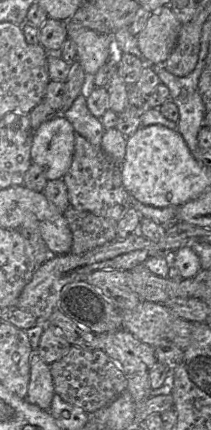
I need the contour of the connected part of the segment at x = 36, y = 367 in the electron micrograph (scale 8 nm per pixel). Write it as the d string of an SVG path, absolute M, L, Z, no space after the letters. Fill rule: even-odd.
M34 350L30 358L30 381L25 401L49 410L54 394L50 366Z

